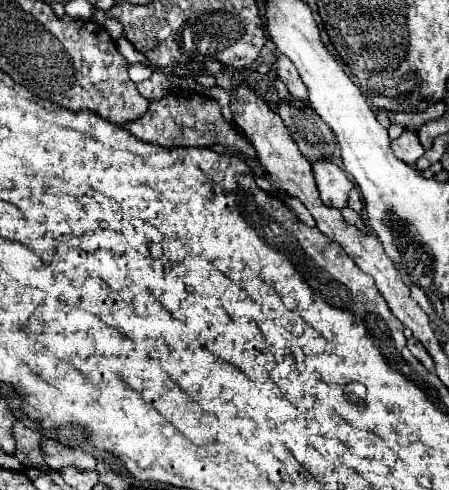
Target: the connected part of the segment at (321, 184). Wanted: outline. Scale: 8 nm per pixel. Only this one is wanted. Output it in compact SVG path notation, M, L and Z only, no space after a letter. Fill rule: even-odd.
M328 159L314 161L312 171L314 171L314 179L324 205L344 209L348 205L348 193L354 187L348 175Z

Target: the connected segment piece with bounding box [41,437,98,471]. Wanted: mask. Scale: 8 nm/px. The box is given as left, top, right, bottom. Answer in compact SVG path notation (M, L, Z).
M43 437L41 449L45 463L54 469L70 466L86 471L86 469L94 469L98 463L92 455L64 445L57 437Z

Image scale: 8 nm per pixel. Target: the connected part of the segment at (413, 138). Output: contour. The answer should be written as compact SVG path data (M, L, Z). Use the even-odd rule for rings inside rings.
M402 133L398 139L392 141L392 151L408 165L414 165L424 155L424 147L420 145L416 133Z

